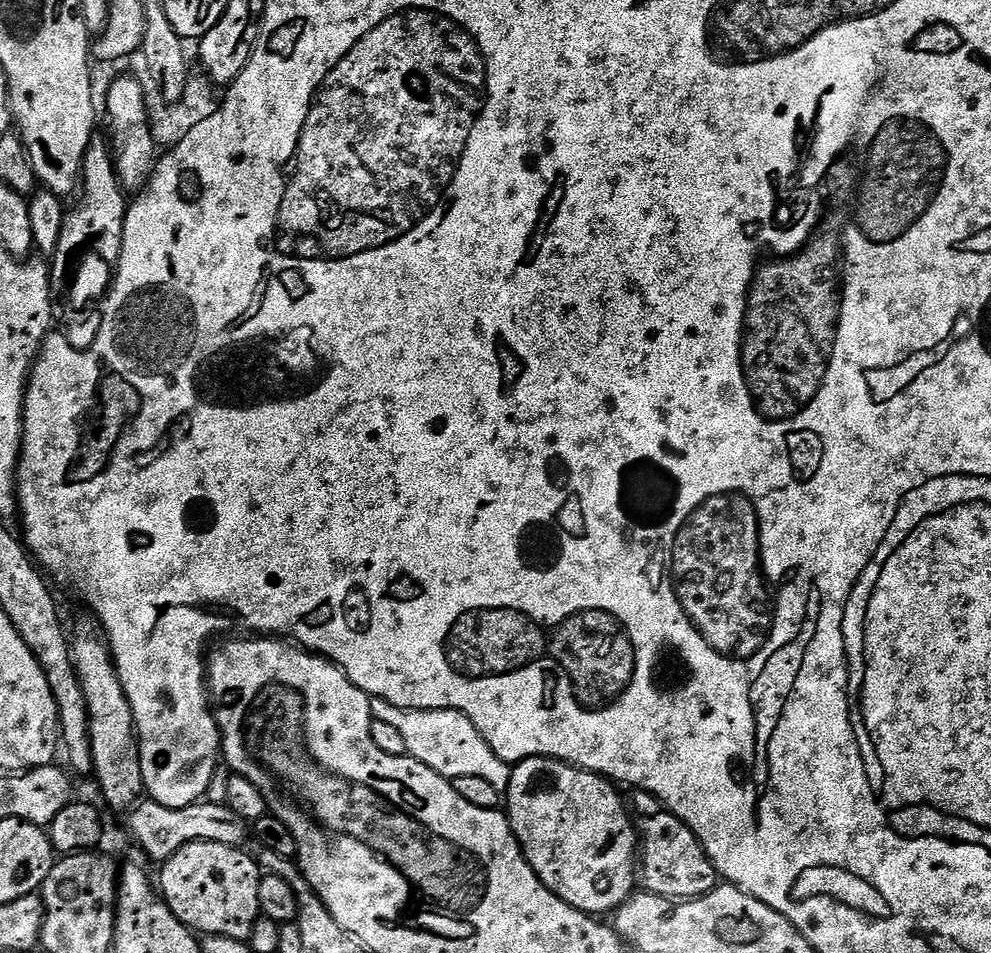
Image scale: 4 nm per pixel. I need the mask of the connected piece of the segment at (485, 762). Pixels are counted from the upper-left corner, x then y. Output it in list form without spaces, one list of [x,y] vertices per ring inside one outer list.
[[[372,700],[373,717],[382,722],[390,722],[402,734],[406,742],[409,756],[418,762],[430,766],[440,776],[454,781],[458,778],[467,778],[474,774],[478,778],[486,778],[494,790],[501,794],[507,793],[512,777],[512,768],[482,738],[482,734],[461,712],[449,712],[446,708],[437,708],[430,712],[423,712],[417,708],[395,708],[385,700]]]

